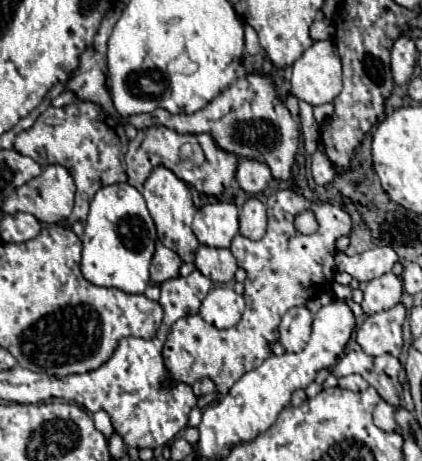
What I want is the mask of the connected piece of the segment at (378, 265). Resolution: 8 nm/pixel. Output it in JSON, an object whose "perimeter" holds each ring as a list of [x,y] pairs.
{"perimeter":[[[388,246],[374,248],[356,256],[346,256],[344,252],[336,254],[336,270],[348,272],[356,282],[370,282],[386,272],[392,270],[394,262],[398,260],[396,252]]]}

